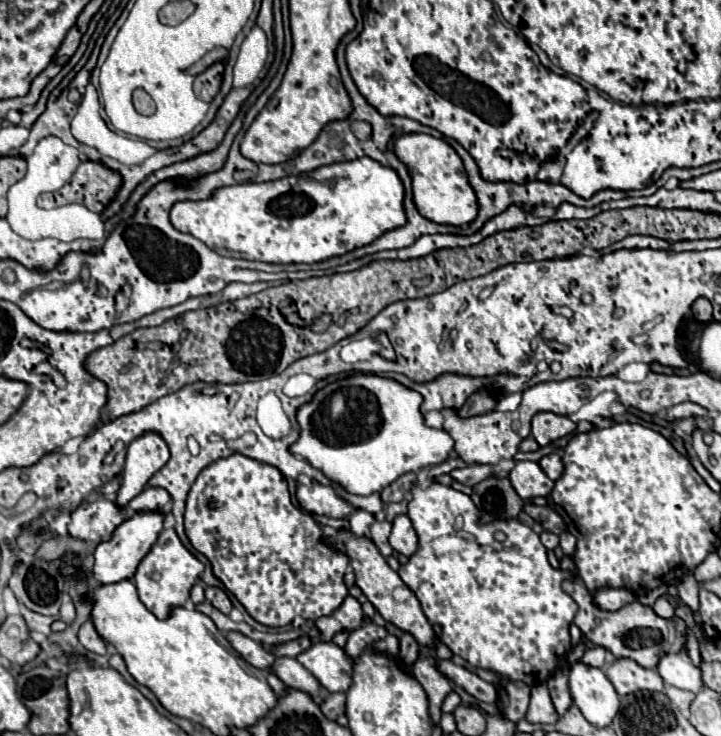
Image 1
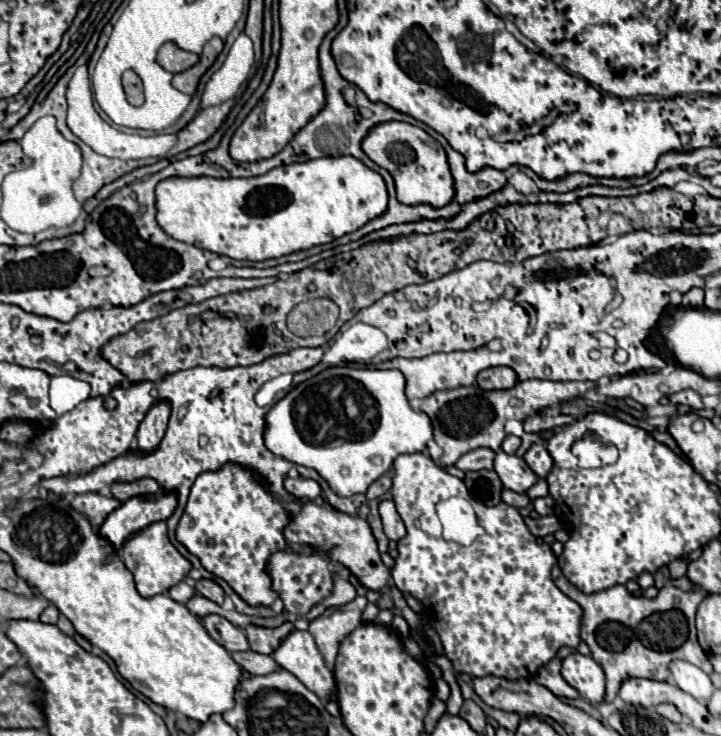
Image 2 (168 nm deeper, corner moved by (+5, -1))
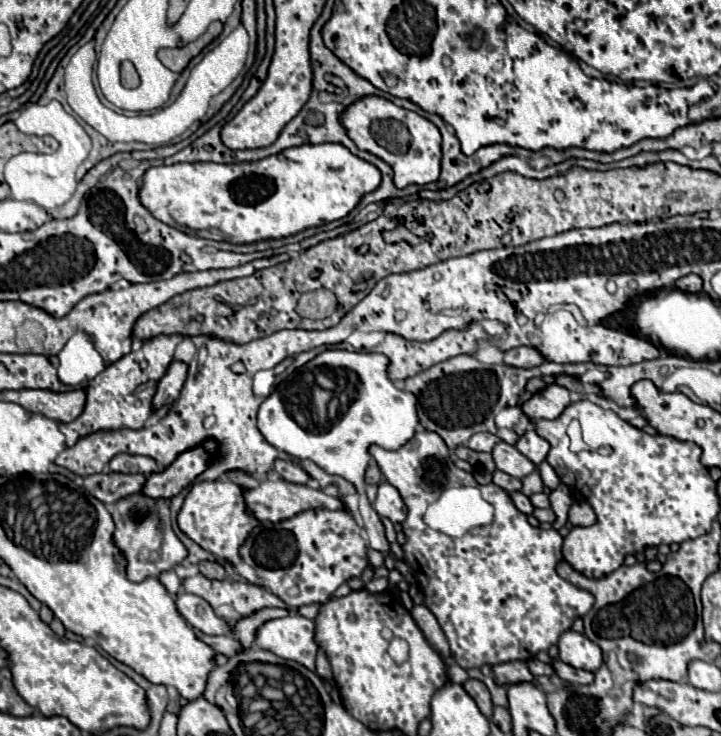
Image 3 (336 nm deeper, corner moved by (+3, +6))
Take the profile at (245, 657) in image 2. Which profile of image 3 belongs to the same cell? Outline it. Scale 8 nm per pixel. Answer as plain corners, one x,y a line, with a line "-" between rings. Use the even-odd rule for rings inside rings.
196,633
198,639
202,639
206,645
210,645
216,653
222,653
226,657
234,655
236,651
242,649
242,645
238,643
238,639
234,639
232,635
202,635
202,633

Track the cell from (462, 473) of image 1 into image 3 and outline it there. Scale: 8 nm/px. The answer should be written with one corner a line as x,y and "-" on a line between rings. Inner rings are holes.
474,433
468,441
468,447
474,451
492,451
492,447
498,443
500,439
492,433

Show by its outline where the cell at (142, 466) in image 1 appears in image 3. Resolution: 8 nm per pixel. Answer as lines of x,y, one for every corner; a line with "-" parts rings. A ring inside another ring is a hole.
174,359
166,375
158,381
158,391
154,395
154,409
160,409
162,405
172,405
176,401
186,381
186,375
188,375
188,365
184,361

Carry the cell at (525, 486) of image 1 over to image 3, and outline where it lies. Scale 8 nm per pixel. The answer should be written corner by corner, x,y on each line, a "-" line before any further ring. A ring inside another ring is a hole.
500,441
492,449
492,457
500,471
504,471
512,477
518,477
518,479
524,479
526,475
530,475
536,469
536,465
528,457
524,457
514,445
504,443
504,441

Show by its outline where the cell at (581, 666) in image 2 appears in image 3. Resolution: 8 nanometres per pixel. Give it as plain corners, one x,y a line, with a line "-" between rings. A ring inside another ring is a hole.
568,629
558,639
560,661
586,671
596,671
602,665
602,649
590,641
586,635

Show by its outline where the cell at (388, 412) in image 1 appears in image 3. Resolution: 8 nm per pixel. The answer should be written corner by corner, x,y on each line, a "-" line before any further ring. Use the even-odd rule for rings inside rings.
326,349
308,361
304,367
296,369
288,379
284,379
260,405
258,411
258,429
264,439
276,449
286,451
296,459
310,459
320,465
330,475
340,475
346,481
354,483
358,493
364,489
364,471
370,463
368,447
380,445
384,449
398,449
408,439
412,439
418,413
416,399
410,391
398,389
388,373
388,359
378,353
358,353
344,349

